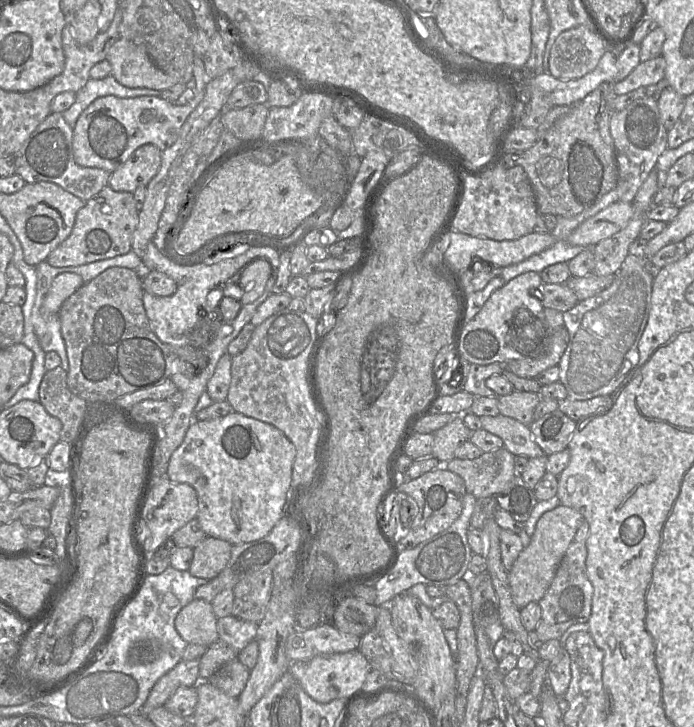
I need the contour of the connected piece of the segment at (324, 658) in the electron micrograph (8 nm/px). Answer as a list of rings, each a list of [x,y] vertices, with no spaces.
[[[357,649],[344,653],[318,655],[306,661],[292,662],[288,671],[313,700],[325,704],[335,699],[344,699],[345,703],[356,695],[371,669],[366,657]]]

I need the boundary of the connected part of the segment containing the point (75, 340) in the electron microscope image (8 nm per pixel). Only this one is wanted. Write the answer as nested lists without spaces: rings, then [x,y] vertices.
[[[110,267],[89,283],[84,283],[61,306],[61,334],[68,358],[67,385],[73,394],[88,404],[113,403],[126,394],[164,383],[172,376],[174,354],[179,372],[187,377],[198,376],[198,358],[203,353],[193,347],[176,348],[163,343],[151,329],[143,305],[143,294],[143,279],[135,270]]]

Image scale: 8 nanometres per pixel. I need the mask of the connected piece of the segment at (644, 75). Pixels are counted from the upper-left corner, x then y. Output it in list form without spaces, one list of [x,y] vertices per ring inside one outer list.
[[[662,55],[641,62],[624,80],[613,83],[616,95],[627,94],[639,87],[656,85],[665,78],[666,61]]]

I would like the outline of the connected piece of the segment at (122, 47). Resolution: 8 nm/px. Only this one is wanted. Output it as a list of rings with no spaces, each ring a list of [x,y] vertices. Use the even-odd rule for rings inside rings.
[[[125,38],[112,45],[106,59],[111,64],[111,75],[127,88],[163,91],[177,83],[152,62],[143,46]]]

